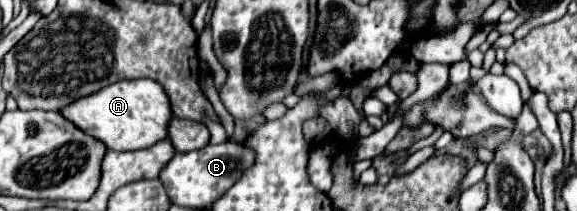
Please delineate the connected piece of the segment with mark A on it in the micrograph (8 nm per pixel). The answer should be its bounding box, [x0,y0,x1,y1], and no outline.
[59,80,173,152]

